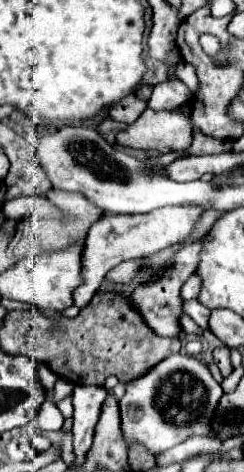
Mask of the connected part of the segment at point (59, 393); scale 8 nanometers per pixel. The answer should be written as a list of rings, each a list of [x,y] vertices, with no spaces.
[[[58,379],[54,386],[54,402],[59,402],[64,397],[70,396],[73,393],[74,385],[65,379]]]

